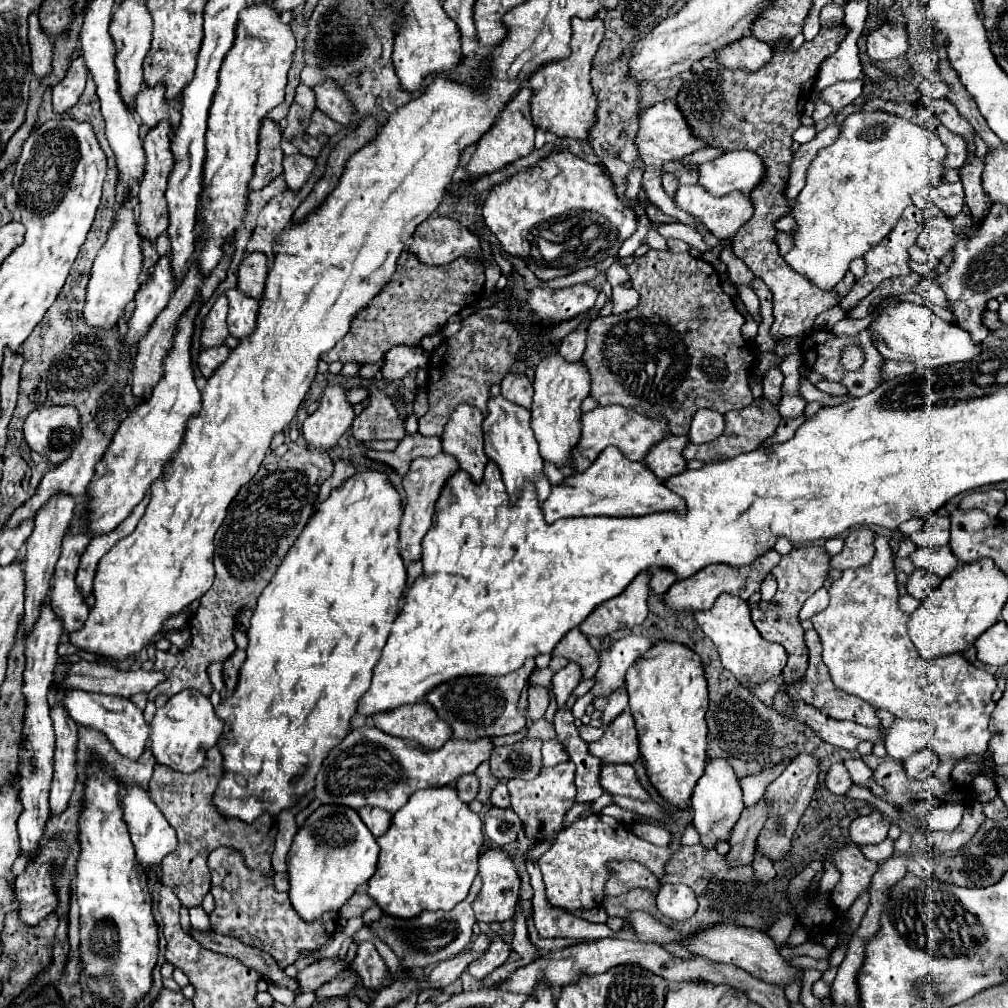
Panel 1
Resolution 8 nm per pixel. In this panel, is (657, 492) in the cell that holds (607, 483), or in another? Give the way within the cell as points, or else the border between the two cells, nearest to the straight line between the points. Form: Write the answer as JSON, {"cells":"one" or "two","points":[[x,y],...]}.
{"cells":"one","points":[[632,490]]}

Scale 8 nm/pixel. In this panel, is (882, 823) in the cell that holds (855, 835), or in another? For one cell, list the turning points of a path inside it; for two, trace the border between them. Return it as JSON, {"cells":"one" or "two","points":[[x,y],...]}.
{"cells":"one","points":[[861,838]]}

